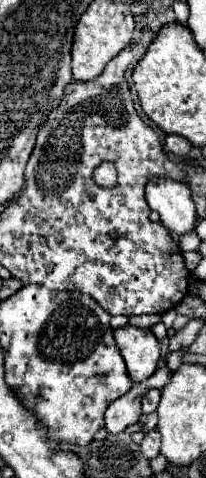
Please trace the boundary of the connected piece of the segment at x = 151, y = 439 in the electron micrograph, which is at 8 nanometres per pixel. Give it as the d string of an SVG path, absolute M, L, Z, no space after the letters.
M154 429L154 431L148 431L146 435L144 435L144 441L140 443L140 451L142 451L142 455L150 461L150 459L154 459L158 453L160 453L160 435L158 435L158 431Z

